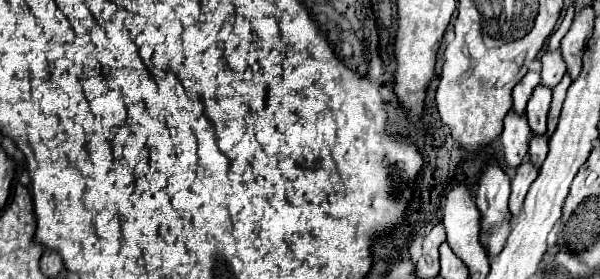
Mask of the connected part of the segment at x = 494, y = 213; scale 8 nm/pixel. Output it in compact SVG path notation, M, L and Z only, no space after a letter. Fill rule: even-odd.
M491 163L479 179L479 191L475 197L475 203L481 211L479 241L489 257L497 255L509 237L507 197L509 197L509 177L503 173L499 165Z

